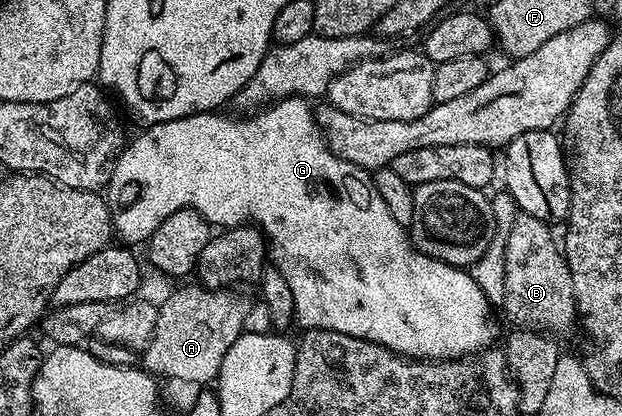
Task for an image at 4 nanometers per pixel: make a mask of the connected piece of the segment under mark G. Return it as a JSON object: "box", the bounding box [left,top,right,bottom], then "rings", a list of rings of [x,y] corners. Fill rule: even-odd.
{"box":[104,97,494,361],"rings":[[[285,97],[283,101],[276,101],[273,105],[265,106],[253,115],[221,117],[223,114],[218,111],[193,113],[187,117],[160,121],[146,127],[146,130],[135,141],[133,138],[123,148],[110,176],[110,184],[104,193],[110,207],[110,218],[114,224],[115,234],[119,238],[122,236],[123,242],[149,242],[156,227],[160,227],[160,223],[164,223],[164,219],[172,215],[172,211],[181,209],[194,209],[212,227],[222,229],[234,229],[237,225],[253,223],[264,234],[264,240],[268,246],[268,257],[273,268],[278,269],[280,275],[284,275],[284,280],[292,291],[294,321],[302,324],[303,330],[327,329],[344,335],[352,335],[356,339],[383,345],[385,349],[390,349],[393,353],[416,361],[455,361],[458,357],[469,357],[481,353],[493,342],[490,340],[494,337],[494,321],[490,318],[491,301],[465,268],[437,261],[416,248],[414,242],[410,240],[409,232],[403,225],[396,223],[388,207],[384,207],[384,199],[380,199],[373,180],[367,179],[367,170],[340,159],[326,146],[326,138],[322,136],[322,131],[318,128],[315,110],[313,108],[310,110],[310,105],[311,102],[304,97]]]}

